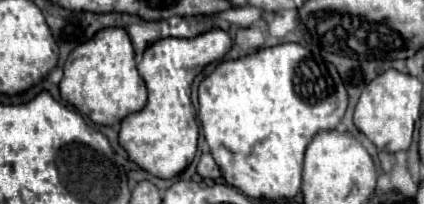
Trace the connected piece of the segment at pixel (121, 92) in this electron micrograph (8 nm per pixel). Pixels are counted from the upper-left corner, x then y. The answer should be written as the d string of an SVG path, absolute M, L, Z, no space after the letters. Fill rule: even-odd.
M104 28L92 40L74 48L64 64L60 96L98 126L120 124L128 114L142 110L148 100L148 90L136 70L134 48L126 30Z

